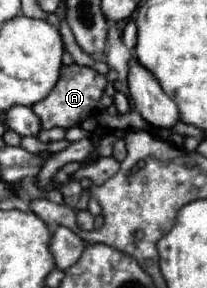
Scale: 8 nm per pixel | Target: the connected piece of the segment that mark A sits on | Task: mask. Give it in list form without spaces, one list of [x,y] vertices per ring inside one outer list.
[[[77,63],[63,65],[61,67],[61,77],[59,77],[57,85],[53,87],[53,91],[45,99],[35,103],[31,109],[39,117],[43,129],[53,129],[53,127],[71,129],[71,127],[77,127],[81,121],[85,121],[97,109],[105,87],[107,87],[107,77],[97,73],[95,69],[81,67]]]

